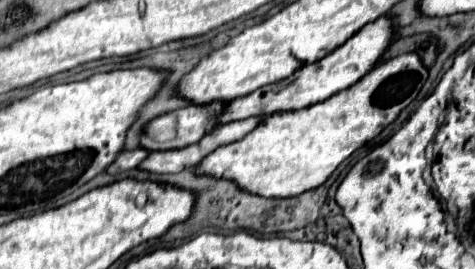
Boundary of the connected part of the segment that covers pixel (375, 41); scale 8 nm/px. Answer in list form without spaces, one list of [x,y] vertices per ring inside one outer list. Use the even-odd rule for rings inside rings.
[[[383,16],[377,22],[363,26],[353,38],[349,38],[345,44],[341,44],[337,50],[333,50],[325,58],[299,68],[295,74],[291,74],[285,80],[263,86],[249,96],[229,102],[225,106],[225,110],[217,116],[217,122],[219,122],[217,126],[227,124],[227,122],[239,122],[239,120],[253,118],[253,116],[269,116],[275,112],[301,110],[301,108],[307,108],[311,104],[317,104],[317,102],[329,98],[331,94],[337,94],[341,90],[353,86],[365,72],[369,72],[377,64],[379,56],[389,48],[389,38],[393,38],[393,24],[389,24],[389,20]]]

